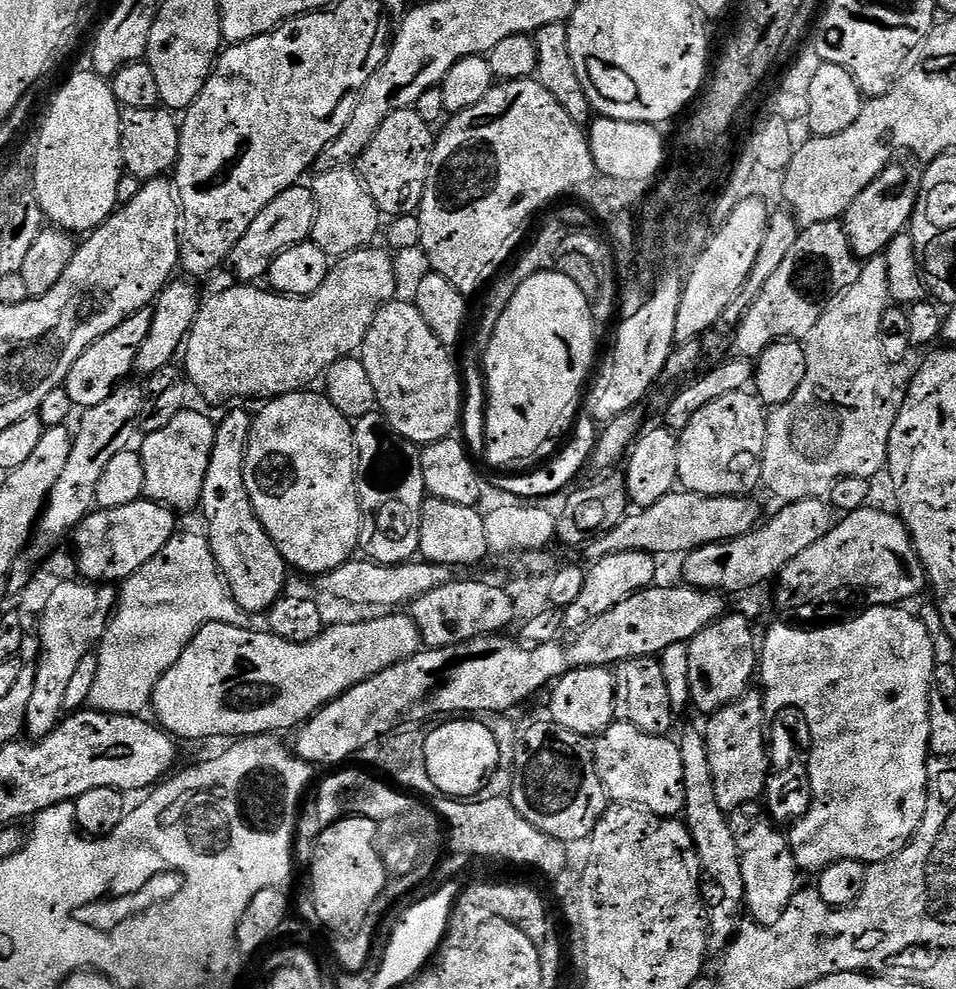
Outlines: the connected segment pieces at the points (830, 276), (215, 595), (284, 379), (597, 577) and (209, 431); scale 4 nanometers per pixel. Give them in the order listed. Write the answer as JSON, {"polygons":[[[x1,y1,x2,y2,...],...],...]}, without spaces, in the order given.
{"polygons":[[[840,220,807,225,794,242,790,254,786,254,782,266,778,266,770,282,762,286,762,292,754,298,750,310,746,310,742,322,736,327,735,351,745,358,755,358,763,354,766,346,779,340,803,341,810,330,818,326,818,318,822,318,832,299,858,282,861,267]],[[177,531,154,559,146,562,146,566,142,566,119,585,116,611,106,626,103,638,98,642,98,678,94,678,88,704,96,710,139,713,140,707,151,701,152,691,156,689,166,670,170,670,170,666,174,666,174,662,182,658,197,630,203,624,213,622,246,628,249,627,250,616,238,606,238,602,228,591,228,585,224,583,220,567,216,565,214,554,208,545,207,535]],[[376,247,360,248,339,257,329,267,326,282,309,296,284,296,264,286,240,282,235,285,237,288,224,288,209,300,207,297,201,303,200,313,182,348,182,367,191,387,195,391,197,388,208,400,244,402,240,400,247,396,285,396,315,385,312,383,315,380,317,383,331,364,344,356,359,353,378,310,398,296,393,257,383,247]],[[615,552,591,561,584,574,586,582,582,585,582,594,578,594,578,598,574,598,574,602,570,602,570,606,563,609,565,629,584,628,602,614,606,614,606,610,614,610,618,602,626,602,626,598,630,598,635,592,653,587,654,560,651,552]],[[182,411,166,426,162,426,162,430,147,433,143,437,144,445,138,448,142,466,146,470,144,496,149,500,159,500,180,514,199,505,216,433,214,420,204,412,192,411]]]}

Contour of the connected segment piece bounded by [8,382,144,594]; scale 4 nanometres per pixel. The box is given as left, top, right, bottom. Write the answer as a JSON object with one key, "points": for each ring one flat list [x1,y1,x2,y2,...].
{"points":[[125,382,106,398,106,402,98,402,98,406,83,409,80,425,74,428,70,459,62,474,54,482,54,488,48,494,44,511,32,529,32,539,24,545,12,563,8,575,9,593,20,592,32,580,36,567,63,542,71,537,76,528,97,507,96,495,98,482,102,478,106,465,114,458,114,454,129,451,132,439,136,436,136,428,141,427,140,415,144,405,144,388,141,385]]}

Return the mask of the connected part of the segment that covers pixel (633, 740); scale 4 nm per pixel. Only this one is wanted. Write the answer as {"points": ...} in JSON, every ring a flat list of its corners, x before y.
{"points":[[613,722,594,740,598,778,609,801,635,804,655,816,676,818,684,811,684,775,679,743,668,736,646,734,638,726]]}

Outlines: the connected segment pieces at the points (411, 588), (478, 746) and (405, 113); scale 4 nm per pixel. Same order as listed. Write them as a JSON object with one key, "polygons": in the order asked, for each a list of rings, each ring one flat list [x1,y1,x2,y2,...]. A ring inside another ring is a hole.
{"polygons":[[[353,558,322,576,325,590,334,599,361,604,364,608,376,608,372,610,396,610,399,604,411,605,422,594,449,584,453,578,454,572,449,565,429,564,423,558,413,558,407,564,375,564,367,558]],[[452,718,449,724,440,724,431,733,430,731,424,738,424,753,426,754,426,771,430,774,430,778,434,784,440,784,444,791,469,791,474,786,478,786,478,778,490,779,491,771,498,767,498,761,496,761,496,751,501,751,501,744,496,741,496,736,492,732,491,727,485,724,483,719,480,718]],[[415,107,402,108,390,114,390,118,386,118,386,122,378,126,378,134,374,134,370,146,366,146,359,158,358,171,360,181,385,217,419,213,422,194,426,190,433,143,433,125,423,121]]]}

